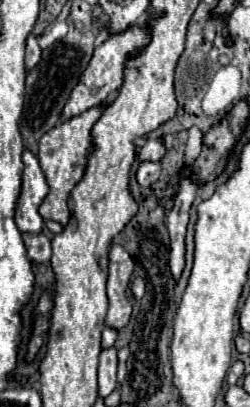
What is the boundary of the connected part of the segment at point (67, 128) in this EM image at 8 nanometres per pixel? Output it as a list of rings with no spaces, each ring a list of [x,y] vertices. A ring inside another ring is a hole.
[[[95,105],[93,109],[87,109],[85,113],[77,115],[77,117],[71,117],[67,121],[61,121],[57,123],[51,131],[47,131],[41,141],[39,141],[39,163],[41,163],[41,169],[47,177],[47,183],[49,183],[49,193],[47,197],[43,199],[41,207],[39,207],[39,213],[45,221],[57,221],[61,225],[67,225],[69,219],[71,219],[71,211],[69,211],[69,193],[73,191],[73,187],[83,179],[85,175],[85,169],[87,169],[87,161],[91,157],[91,151],[93,151],[93,135],[91,135],[91,129],[93,125],[97,123],[97,119],[101,117],[105,105]]]

